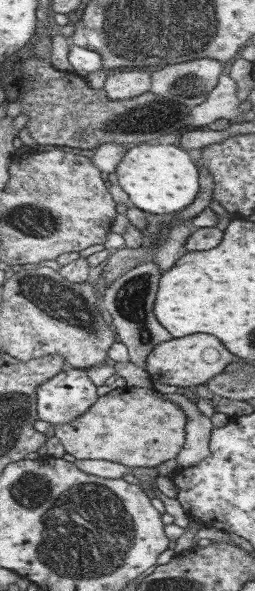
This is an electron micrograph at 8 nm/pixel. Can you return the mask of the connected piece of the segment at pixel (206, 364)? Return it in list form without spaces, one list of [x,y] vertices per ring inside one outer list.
[[[193,334],[185,338],[171,338],[171,340],[159,343],[146,356],[144,371],[149,374],[153,381],[163,384],[175,385],[176,387],[194,387],[197,384],[204,384],[210,381],[215,375],[219,375],[227,365],[232,362],[239,362],[234,354],[231,354],[226,347],[215,336],[209,334]]]

